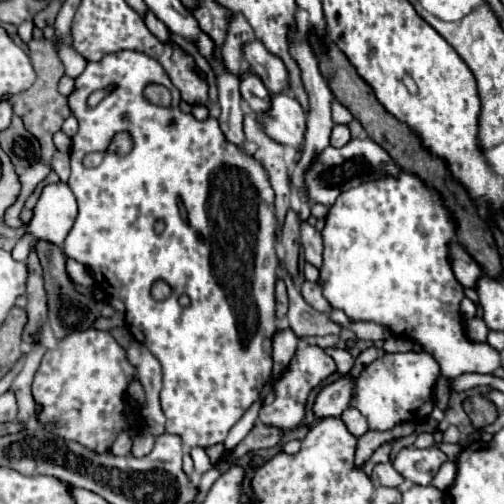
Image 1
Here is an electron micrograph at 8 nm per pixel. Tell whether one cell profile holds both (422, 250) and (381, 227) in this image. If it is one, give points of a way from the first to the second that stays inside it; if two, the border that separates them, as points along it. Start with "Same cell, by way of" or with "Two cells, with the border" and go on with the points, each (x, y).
Same cell, by way of (407, 239), (373, 242)

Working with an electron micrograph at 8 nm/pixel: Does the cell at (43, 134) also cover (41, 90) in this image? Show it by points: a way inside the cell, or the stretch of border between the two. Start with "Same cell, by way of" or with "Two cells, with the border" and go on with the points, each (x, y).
Same cell, by way of (38, 129)

